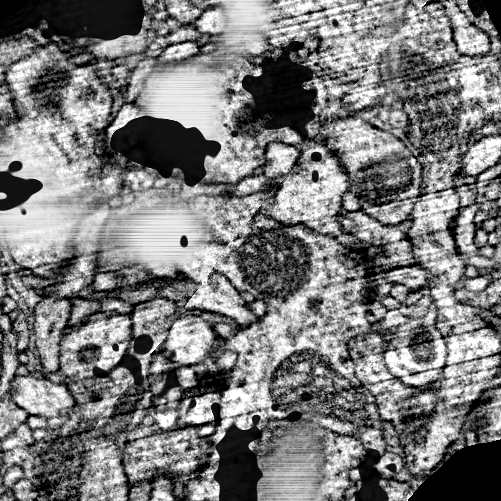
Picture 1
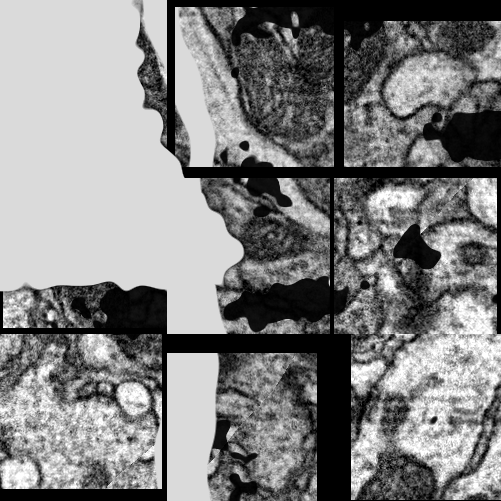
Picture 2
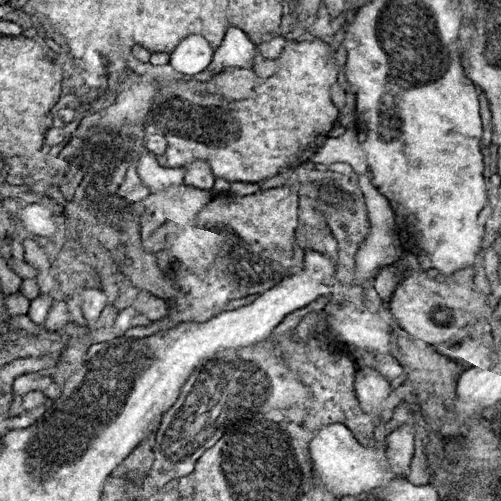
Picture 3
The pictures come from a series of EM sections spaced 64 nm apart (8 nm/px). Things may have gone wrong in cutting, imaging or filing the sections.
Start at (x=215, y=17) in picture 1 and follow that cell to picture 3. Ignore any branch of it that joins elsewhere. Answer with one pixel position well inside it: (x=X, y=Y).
(x=237, y=50)

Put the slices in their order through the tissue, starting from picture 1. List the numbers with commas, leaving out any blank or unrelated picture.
1, 3, 2

